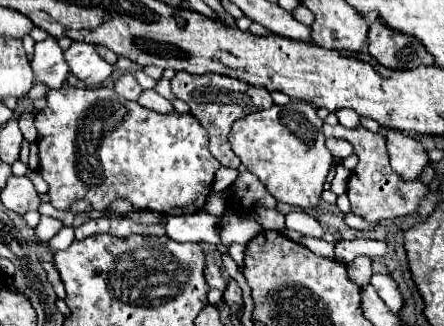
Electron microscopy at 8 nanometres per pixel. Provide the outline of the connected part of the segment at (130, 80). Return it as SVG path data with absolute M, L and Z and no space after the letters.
M125 73L125 75L121 75L121 77L117 77L117 81L115 81L115 91L121 95L121 97L125 97L125 99L137 99L137 95L143 91L141 89L141 85L135 81L135 77L131 75L131 73Z

